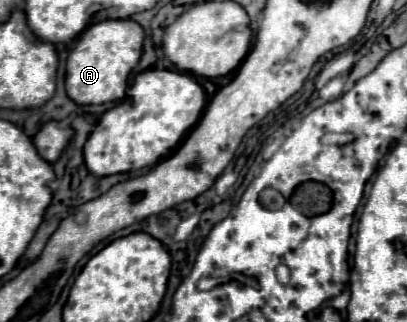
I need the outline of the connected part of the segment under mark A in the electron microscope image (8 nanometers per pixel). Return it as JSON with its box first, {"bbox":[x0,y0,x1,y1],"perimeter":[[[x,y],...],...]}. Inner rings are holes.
{"bbox":[67,19,143,105],"perimeter":[[[109,19],[87,27],[67,57],[67,95],[79,105],[99,105],[123,99],[127,77],[141,57],[141,47],[143,27],[133,19]]]}

